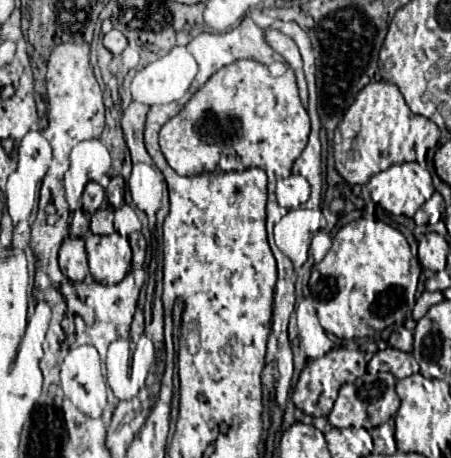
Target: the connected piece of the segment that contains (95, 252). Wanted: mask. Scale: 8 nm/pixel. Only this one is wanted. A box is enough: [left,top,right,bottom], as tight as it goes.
[86,232,132,284]

